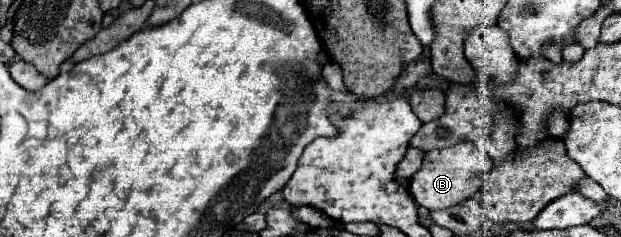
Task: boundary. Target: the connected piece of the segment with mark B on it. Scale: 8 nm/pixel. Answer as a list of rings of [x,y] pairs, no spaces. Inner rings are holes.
[[[461,142],[451,148],[441,148],[441,150],[431,150],[423,158],[423,166],[419,172],[413,174],[409,182],[409,190],[413,198],[417,200],[419,206],[427,210],[441,210],[441,208],[451,208],[457,206],[475,192],[479,192],[485,176],[493,168],[491,158],[481,152],[473,142]]]

